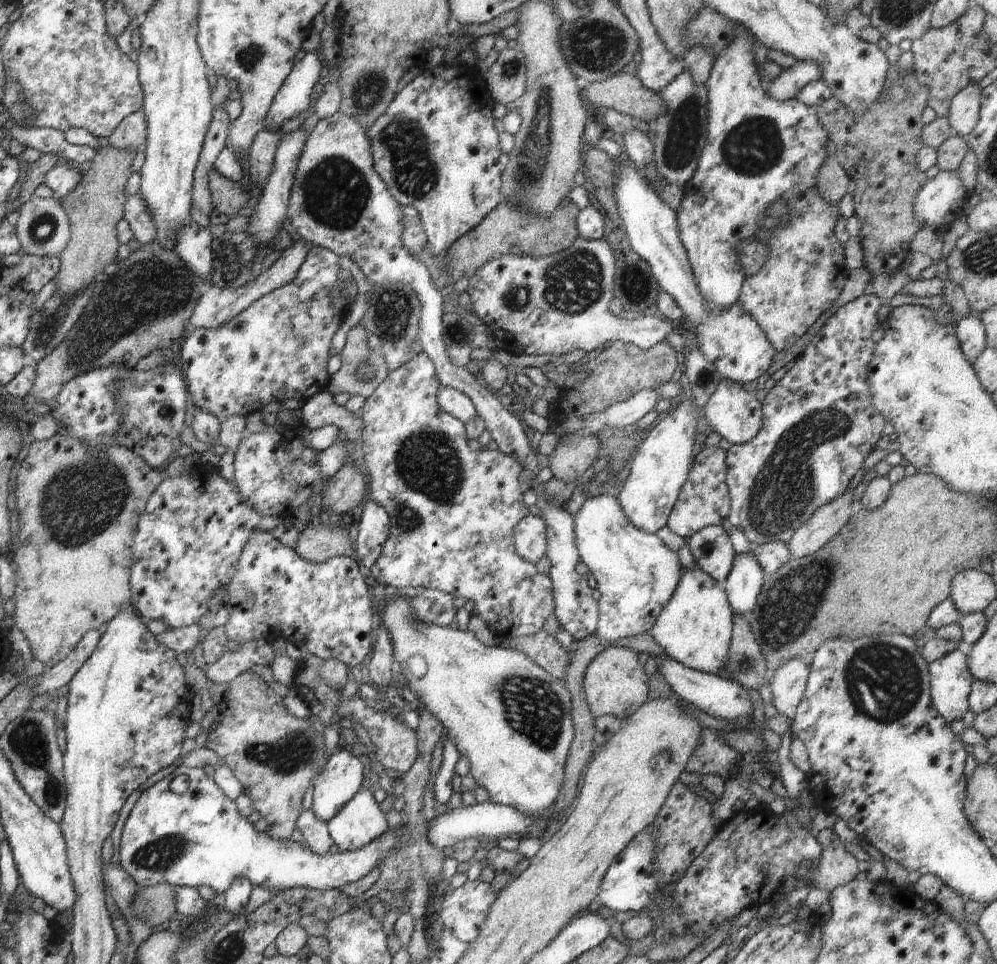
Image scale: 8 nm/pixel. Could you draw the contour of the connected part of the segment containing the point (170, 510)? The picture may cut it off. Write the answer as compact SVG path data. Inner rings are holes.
M195 464L191 474L184 477L166 478L148 496L144 512L136 524L133 562L130 566L131 602L143 620L161 620L168 631L198 625L209 610L208 603L215 590L230 584L236 574L236 563L248 538L256 531L272 532L282 523L280 517L266 516L241 500L240 490L234 481L222 477L217 466Z

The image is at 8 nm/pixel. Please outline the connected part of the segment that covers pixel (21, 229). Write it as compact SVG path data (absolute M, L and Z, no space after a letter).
M34 195L18 211L20 216L15 230L22 249L28 255L59 257L70 241L70 222L59 199L42 199Z

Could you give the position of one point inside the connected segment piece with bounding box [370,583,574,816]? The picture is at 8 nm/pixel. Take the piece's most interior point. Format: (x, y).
(511, 720)

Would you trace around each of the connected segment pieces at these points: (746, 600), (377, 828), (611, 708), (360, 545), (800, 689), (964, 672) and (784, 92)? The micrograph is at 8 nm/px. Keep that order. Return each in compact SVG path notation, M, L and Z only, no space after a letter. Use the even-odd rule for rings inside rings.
M752 552L737 554L724 584L733 614L747 618L754 610L759 596L764 593L764 575Z
M365 785L356 792L356 796L340 808L340 812L327 823L330 837L333 843L338 846L339 851L356 851L357 849L367 846L378 836L384 834L389 828L383 811L380 809L378 802L374 799L372 788Z
M608 646L598 654L586 668L584 676L584 693L590 712L595 718L612 715L624 720L632 710L648 701L649 679L640 664L639 654L630 648Z
M374 500L364 506L359 525L354 526L354 547L357 561L365 572L370 571L380 557L389 537L391 520L386 510Z
M790 658L774 670L769 684L773 696L772 703L779 714L784 714L790 720L794 719L796 706L804 698L808 676L808 665L800 658Z
M956 649L950 654L938 658L935 662L928 663L930 696L933 708L948 723L956 719L963 719L964 712L968 710L968 694L972 684L972 674L968 669L968 658Z
M798 61L792 68L783 70L774 81L766 83L764 88L769 97L778 102L794 99L799 90L809 82L821 78L821 68L810 61Z

